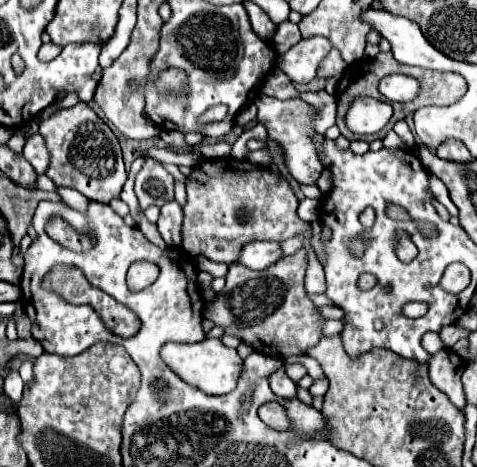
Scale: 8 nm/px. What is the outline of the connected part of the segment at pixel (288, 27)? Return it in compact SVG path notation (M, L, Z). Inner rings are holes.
M285 21L283 25L277 27L275 37L273 37L273 47L275 49L291 49L293 45L297 45L301 41L301 31L295 23Z

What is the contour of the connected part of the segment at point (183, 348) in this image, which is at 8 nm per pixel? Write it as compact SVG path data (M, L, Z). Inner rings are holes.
M207 337L199 343L167 343L161 349L163 361L179 375L183 381L203 389L207 395L225 395L237 387L239 375L243 373L243 359L239 357L237 349L227 347L221 339Z

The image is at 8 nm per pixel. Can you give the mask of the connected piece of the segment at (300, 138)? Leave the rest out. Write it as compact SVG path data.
M257 97L255 105L259 109L257 119L267 125L269 137L275 139L283 147L289 173L303 185L317 185L317 179L323 171L323 165L321 165L321 161L315 153L315 147L311 143L311 135L315 133L311 127L311 117L315 111L299 97L293 97L287 101L279 101L279 99L271 99L271 97Z

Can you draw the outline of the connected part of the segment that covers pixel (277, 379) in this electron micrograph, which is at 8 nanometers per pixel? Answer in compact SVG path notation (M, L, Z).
M281 367L281 369L277 369L275 373L269 375L269 385L271 385L273 393L279 395L279 397L295 397L297 389L295 389L295 383L287 377L285 367Z

